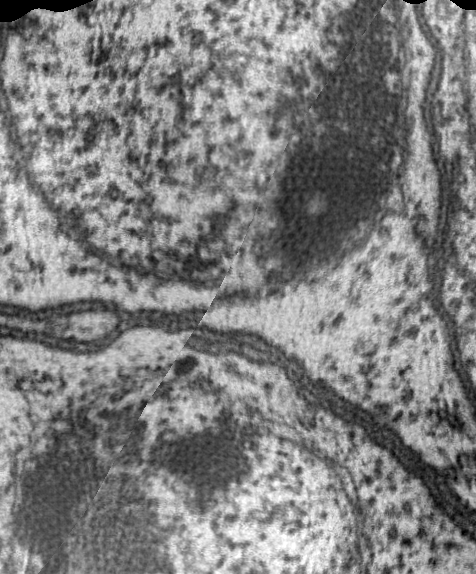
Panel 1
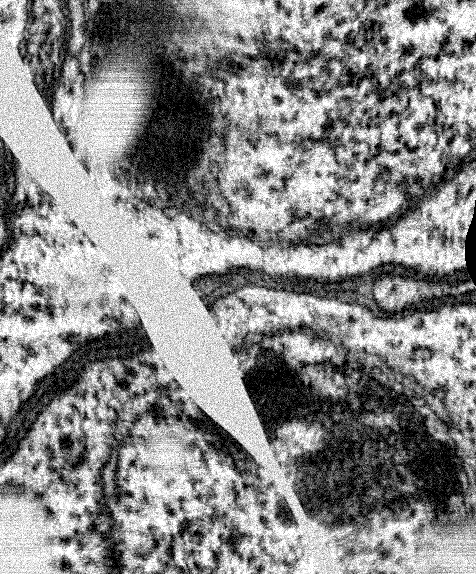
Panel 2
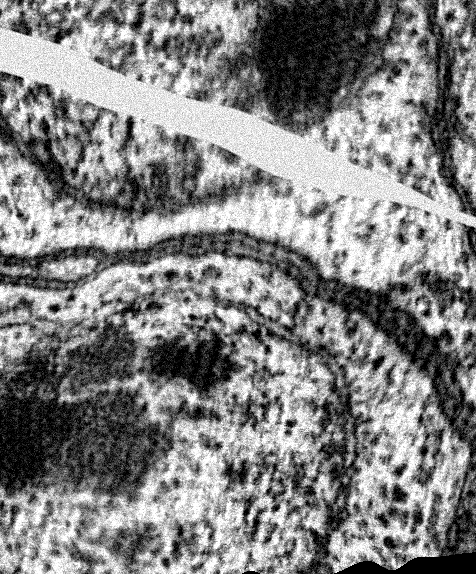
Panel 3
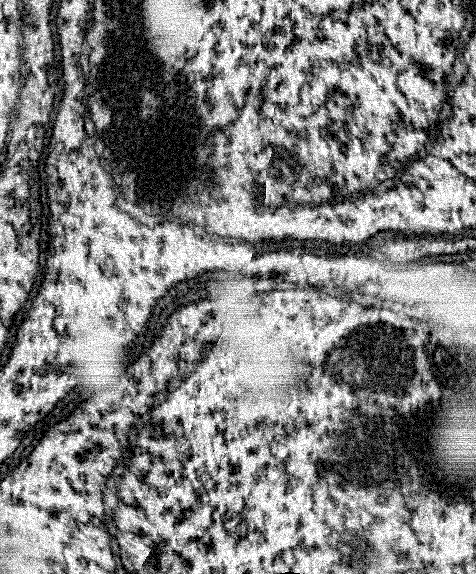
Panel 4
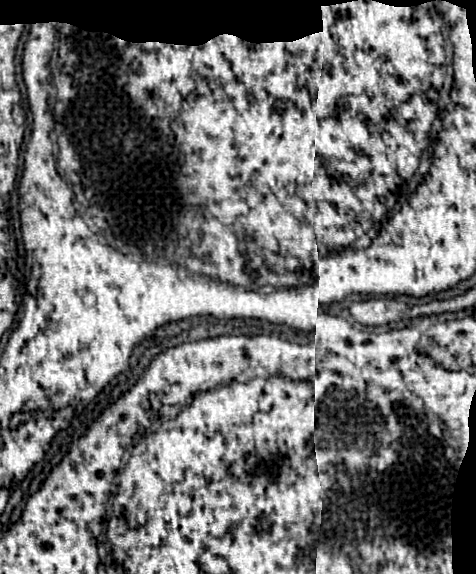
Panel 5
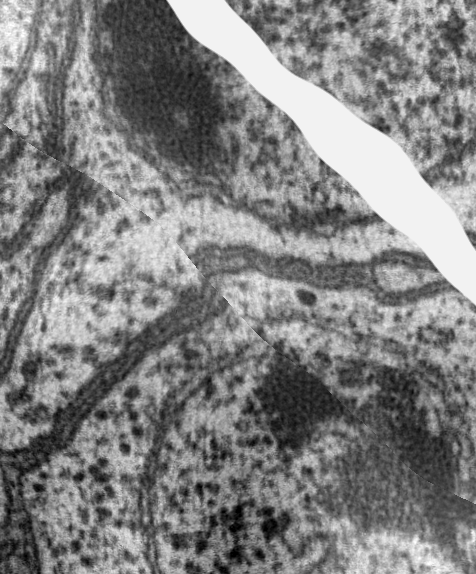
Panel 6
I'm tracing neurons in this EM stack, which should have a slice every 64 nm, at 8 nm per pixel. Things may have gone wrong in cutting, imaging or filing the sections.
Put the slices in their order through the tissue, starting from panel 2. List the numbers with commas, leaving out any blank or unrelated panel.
2, 6, 1, 3, 5, 4

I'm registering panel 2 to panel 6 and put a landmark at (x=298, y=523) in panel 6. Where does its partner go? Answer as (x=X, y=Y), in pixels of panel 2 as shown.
(x=256, y=538)

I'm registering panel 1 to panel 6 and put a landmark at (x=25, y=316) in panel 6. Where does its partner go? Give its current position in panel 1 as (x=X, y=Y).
(x=459, y=379)

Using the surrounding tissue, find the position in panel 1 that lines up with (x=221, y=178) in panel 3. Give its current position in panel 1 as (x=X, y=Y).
(x=243, y=277)

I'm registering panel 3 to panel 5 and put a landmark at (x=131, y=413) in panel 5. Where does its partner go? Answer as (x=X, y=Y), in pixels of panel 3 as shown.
(x=324, y=316)

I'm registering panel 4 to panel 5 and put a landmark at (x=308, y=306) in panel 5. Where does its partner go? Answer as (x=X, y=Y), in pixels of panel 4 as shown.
(x=342, y=225)

